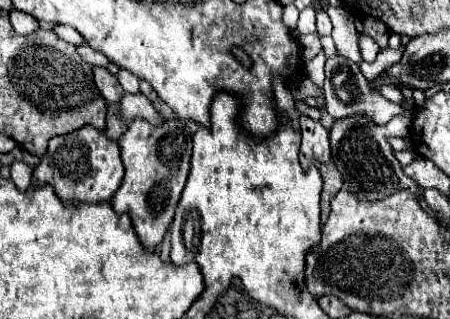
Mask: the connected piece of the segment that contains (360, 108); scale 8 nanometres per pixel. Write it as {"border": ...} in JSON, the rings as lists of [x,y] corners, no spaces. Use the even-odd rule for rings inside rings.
{"border":[[[335,54],[335,56],[327,58],[327,64],[325,64],[325,98],[327,98],[327,112],[335,120],[347,118],[347,116],[353,116],[353,114],[365,114],[365,116],[371,116],[377,124],[385,126],[395,116],[403,114],[409,120],[413,120],[413,116],[415,116],[415,110],[393,104],[387,98],[383,98],[381,94],[379,96],[373,94],[369,90],[369,82],[365,80],[365,76],[359,70],[359,64],[343,58],[341,54]]]}

